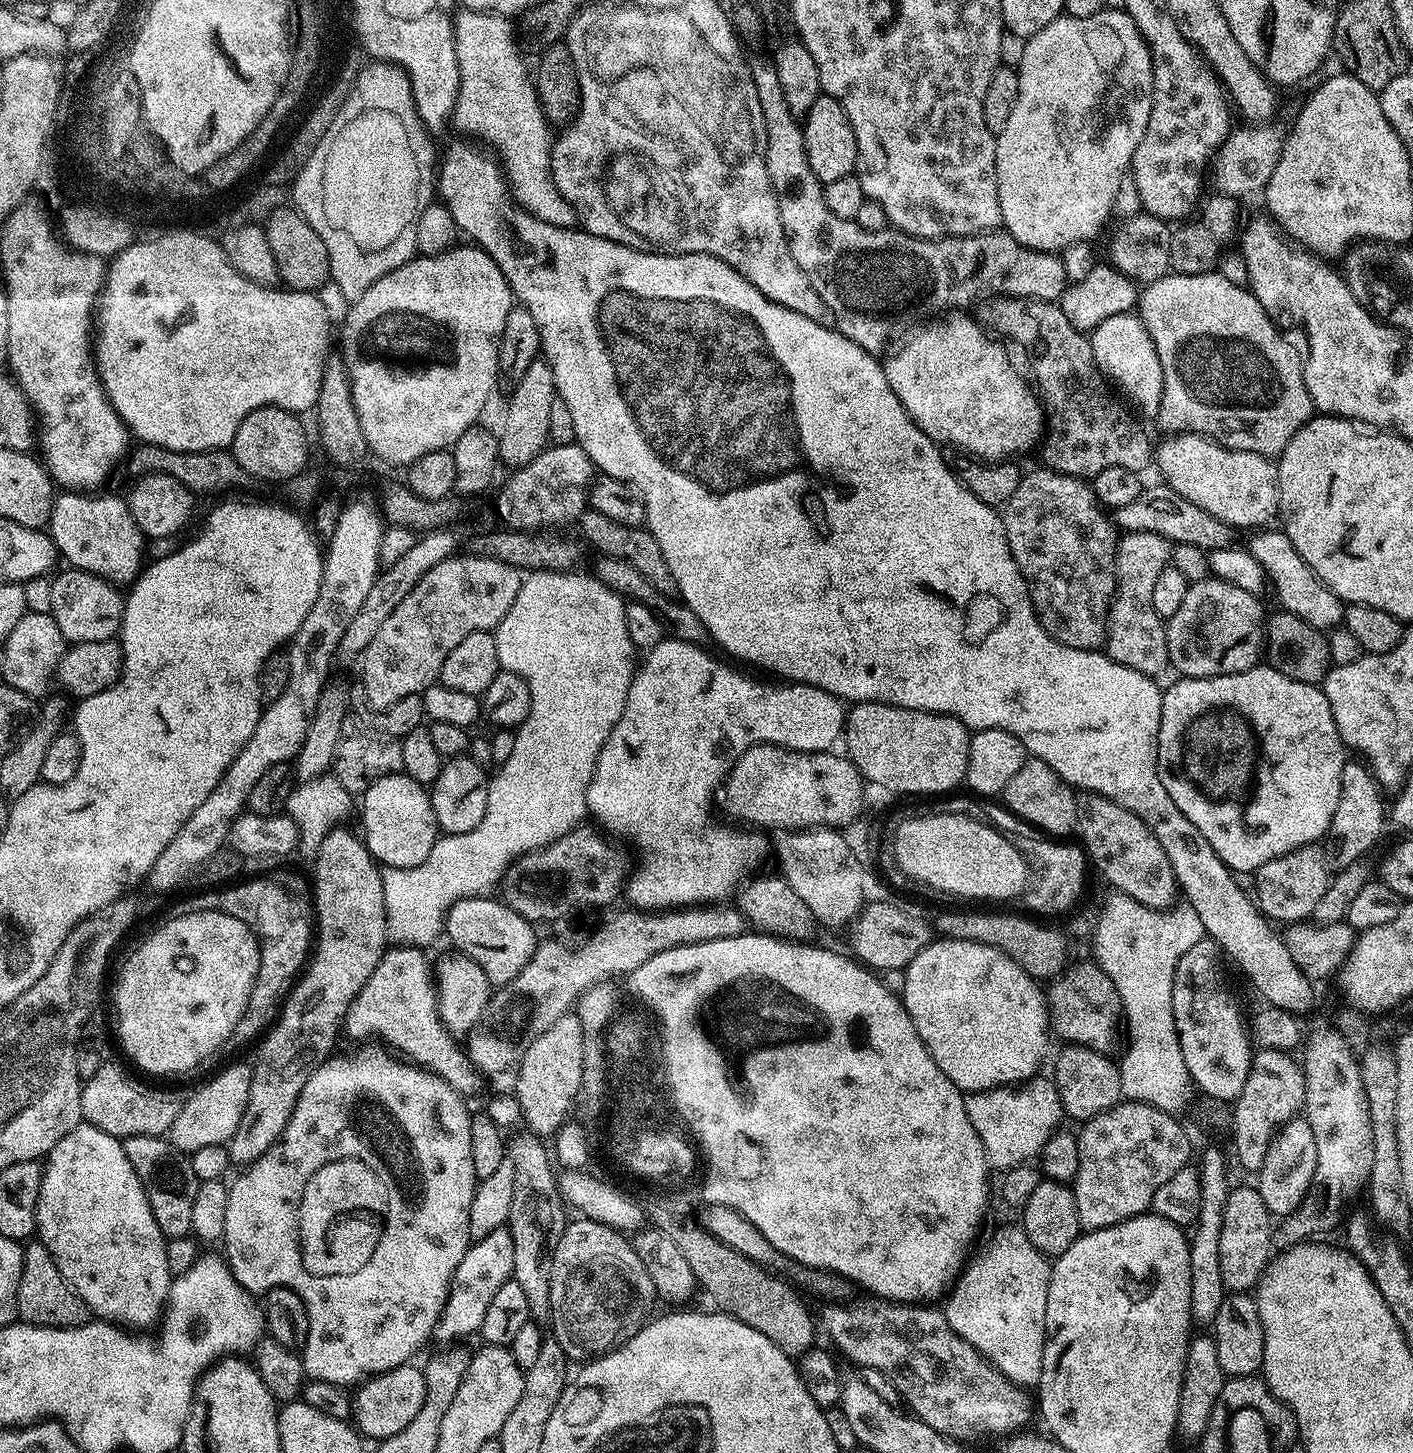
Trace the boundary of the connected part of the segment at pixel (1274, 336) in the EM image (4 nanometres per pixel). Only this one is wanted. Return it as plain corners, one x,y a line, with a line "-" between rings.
1209,270
1198,273
1196,276
1169,274
1161,280
1155,280
1153,284
1147,285
1139,295
1138,315
1144,321
1150,338
1158,350
1158,362
1162,362
1162,378
1164,379
1164,394
1162,406
1158,417
1172,434
1181,432
1198,432
1201,436
1207,436
1210,440
1234,450
1246,450
1256,452
1260,456
1269,458
1279,457
1280,453
1286,450
1290,438
1298,434
1298,430
1307,420
1312,419
1314,409
1312,399
1306,390
1304,381
1304,360
1296,353
1296,348
1272,325
1269,309
1264,308
1258,302
1258,298
1243,284
1226,282
1226,278
1220,275
1219,271

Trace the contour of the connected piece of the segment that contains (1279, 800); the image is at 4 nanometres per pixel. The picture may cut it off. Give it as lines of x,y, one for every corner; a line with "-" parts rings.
1257,666
1229,676
1197,676
1177,681
1177,684
1165,687
1162,692
1162,714
1156,743
1158,778
1162,778
1166,794
1174,798
1174,806
1178,806
1178,810
1182,810
1182,814
1186,814
1186,818
1190,818
1190,822
1198,826
1202,838
1206,838
1206,842
1214,846
1214,854
1218,854
1218,858
1222,858
1222,862
1233,873
1255,873
1256,869
1270,862
1270,858
1278,858
1295,848
1323,841
1330,826
1330,818
1334,818
1334,810
1338,810
1342,770
1346,763
1346,749
1338,734
1338,726
1334,726
1334,714
1330,714
1330,702
1323,687
1286,678
1286,674
1267,666

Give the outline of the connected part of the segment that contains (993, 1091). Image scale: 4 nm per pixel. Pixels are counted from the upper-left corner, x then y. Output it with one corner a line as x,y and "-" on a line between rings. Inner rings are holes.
1040,1079
1025,1080
1019,1086
991,1088
989,1092
965,1095
964,1105
970,1126
974,1126
993,1169
1007,1170
1039,1157
1044,1143
1061,1127
1064,1108
1060,1104
1056,1085
1051,1079

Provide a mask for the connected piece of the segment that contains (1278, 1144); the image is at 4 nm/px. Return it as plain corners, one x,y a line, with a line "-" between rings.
1297,1118
1284,1124
1272,1140
1270,1150
1266,1152
1266,1162
1258,1173
1258,1187
1262,1202
1266,1202
1266,1210
1276,1218
1295,1214
1314,1182
1314,1170
1317,1166
1318,1145
1314,1143
1314,1130
1310,1130
1308,1119

